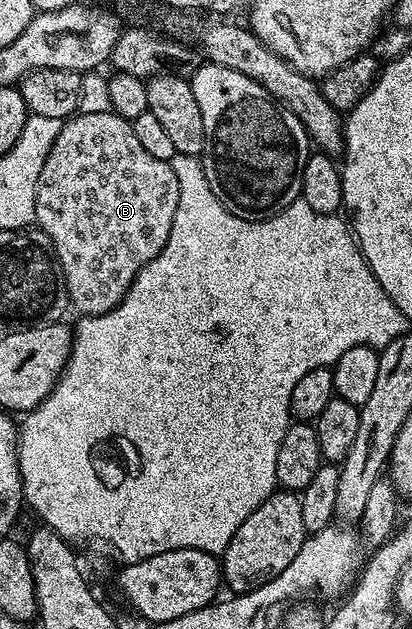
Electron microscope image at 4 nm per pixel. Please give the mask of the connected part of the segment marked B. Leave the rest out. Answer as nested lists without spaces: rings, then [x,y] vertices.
[[[113,111],[100,114],[79,112],[63,124],[40,171],[34,219],[37,228],[46,233],[52,243],[70,304],[75,310],[79,309],[79,314],[95,317],[112,311],[122,302],[136,275],[149,261],[156,259],[164,243],[168,243],[179,199],[180,187],[170,163],[144,151],[129,120]]]

